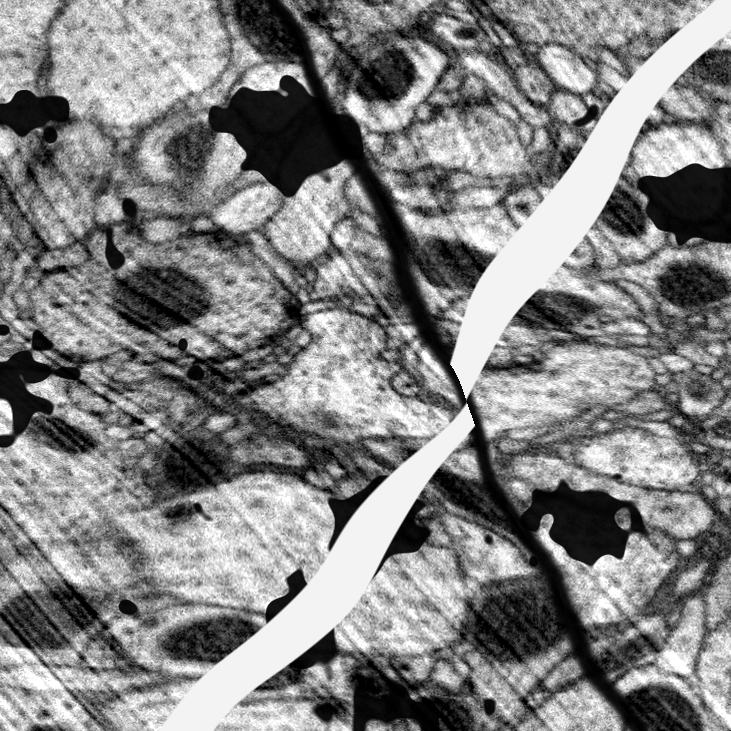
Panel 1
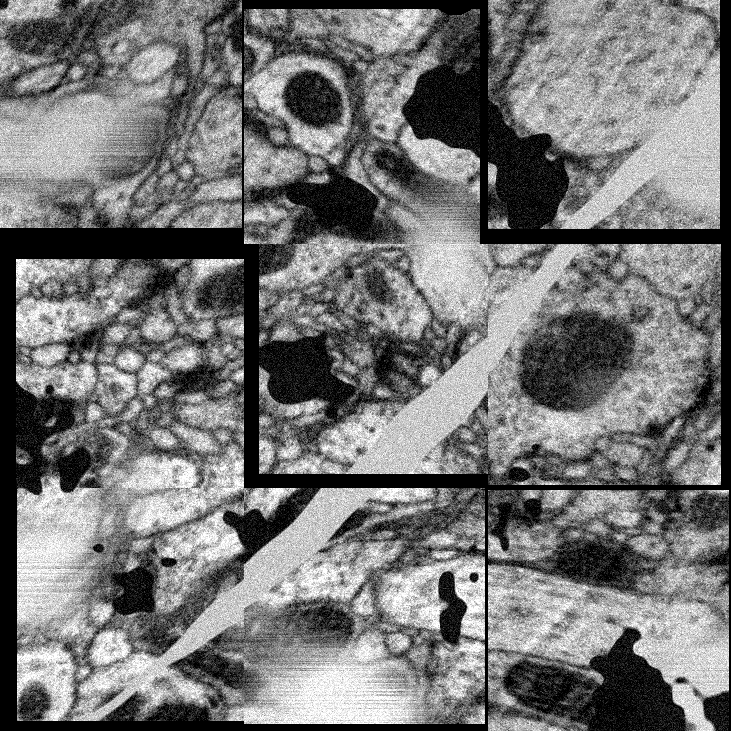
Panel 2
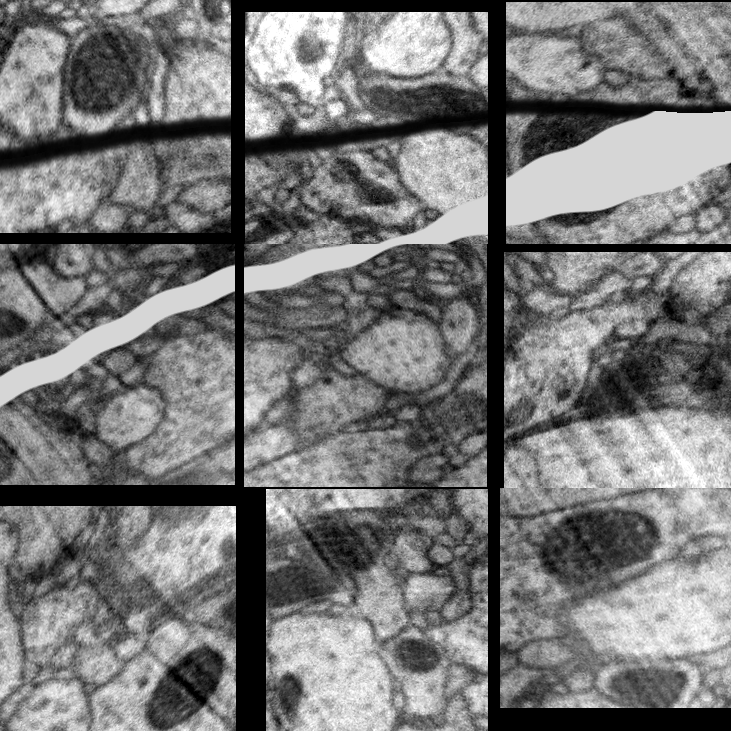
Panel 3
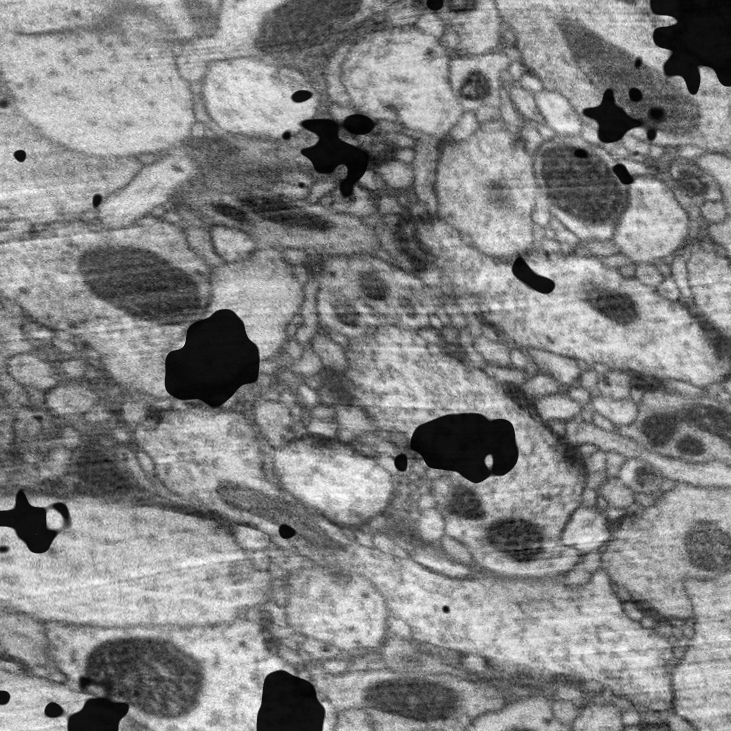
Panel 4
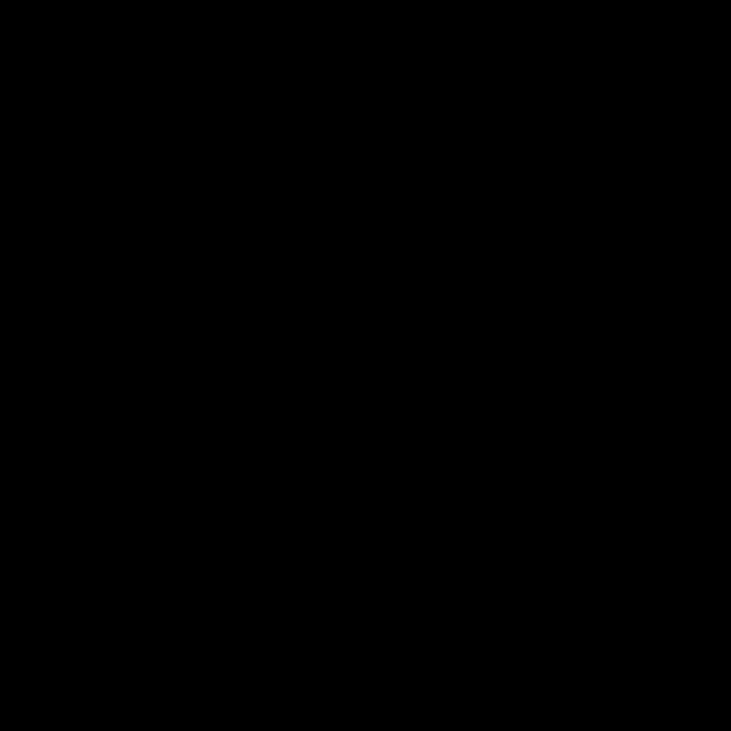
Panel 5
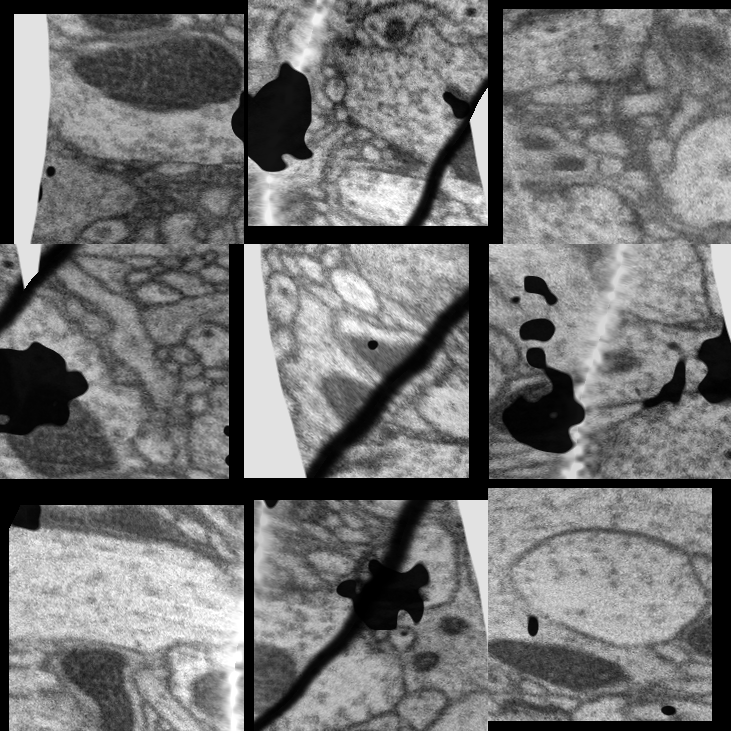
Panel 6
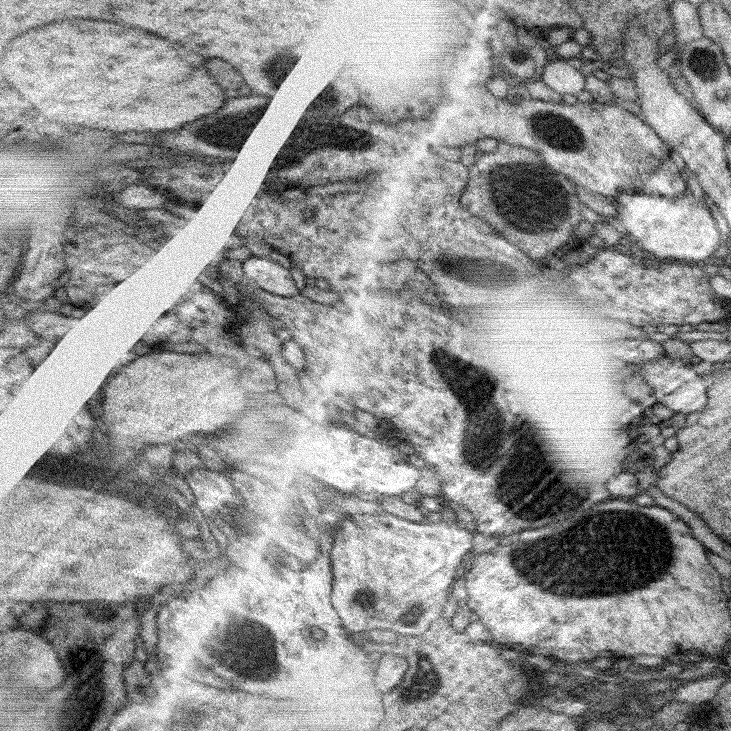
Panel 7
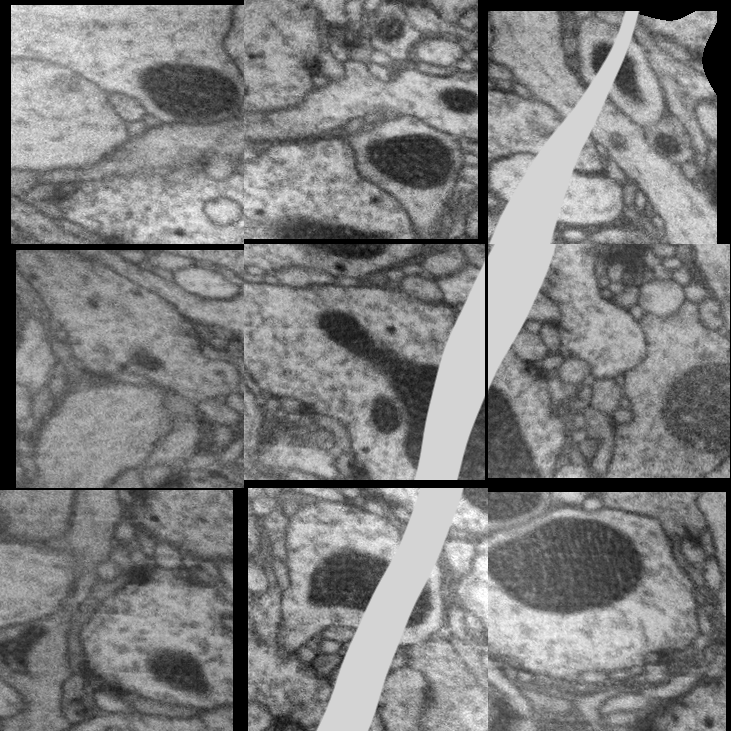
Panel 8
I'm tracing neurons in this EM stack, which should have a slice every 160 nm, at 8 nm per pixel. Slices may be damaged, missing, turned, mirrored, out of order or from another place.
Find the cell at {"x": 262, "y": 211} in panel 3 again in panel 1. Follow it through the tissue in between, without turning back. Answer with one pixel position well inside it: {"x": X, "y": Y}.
{"x": 512, "y": 336}

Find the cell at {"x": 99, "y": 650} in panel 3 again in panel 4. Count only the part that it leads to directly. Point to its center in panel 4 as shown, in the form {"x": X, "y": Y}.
{"x": 597, "y": 725}

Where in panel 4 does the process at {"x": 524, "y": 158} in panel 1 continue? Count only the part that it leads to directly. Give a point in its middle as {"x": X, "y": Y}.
{"x": 490, "y": 186}

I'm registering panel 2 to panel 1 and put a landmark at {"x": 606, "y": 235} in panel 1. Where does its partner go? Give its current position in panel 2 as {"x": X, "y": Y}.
{"x": 140, "y": 182}

